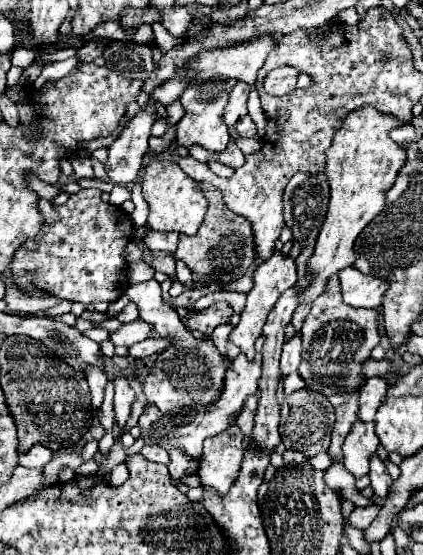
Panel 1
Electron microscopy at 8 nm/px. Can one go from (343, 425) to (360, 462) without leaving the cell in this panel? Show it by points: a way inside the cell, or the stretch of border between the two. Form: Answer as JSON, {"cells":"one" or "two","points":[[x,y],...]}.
{"cells":"two","points":[[343,463],[344,455],[342,448],[346,436],[348,436],[348,434],[353,430],[354,424],[358,421]]}

